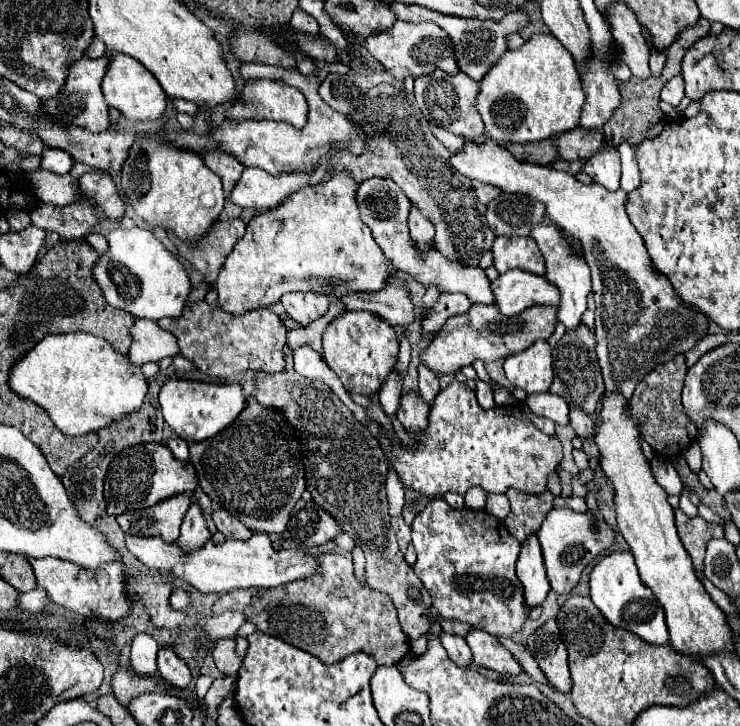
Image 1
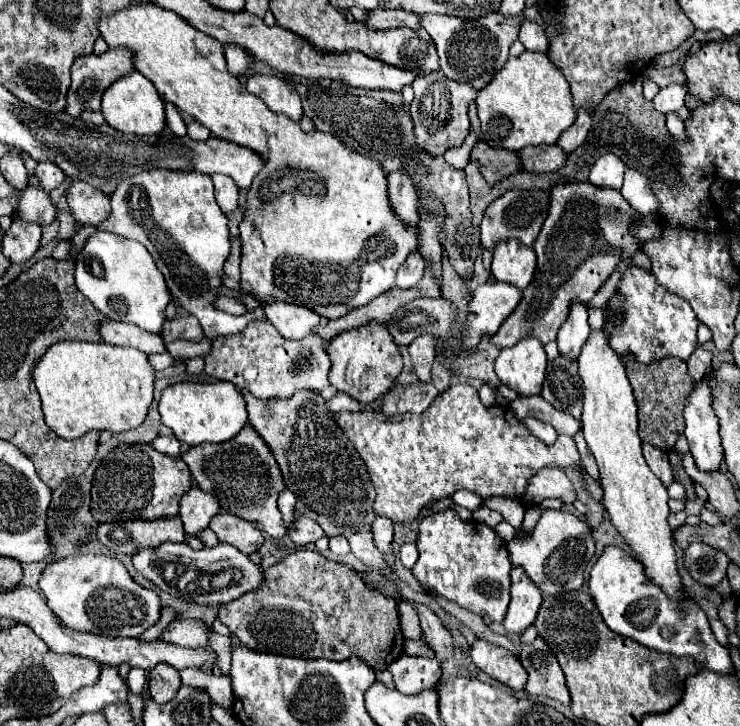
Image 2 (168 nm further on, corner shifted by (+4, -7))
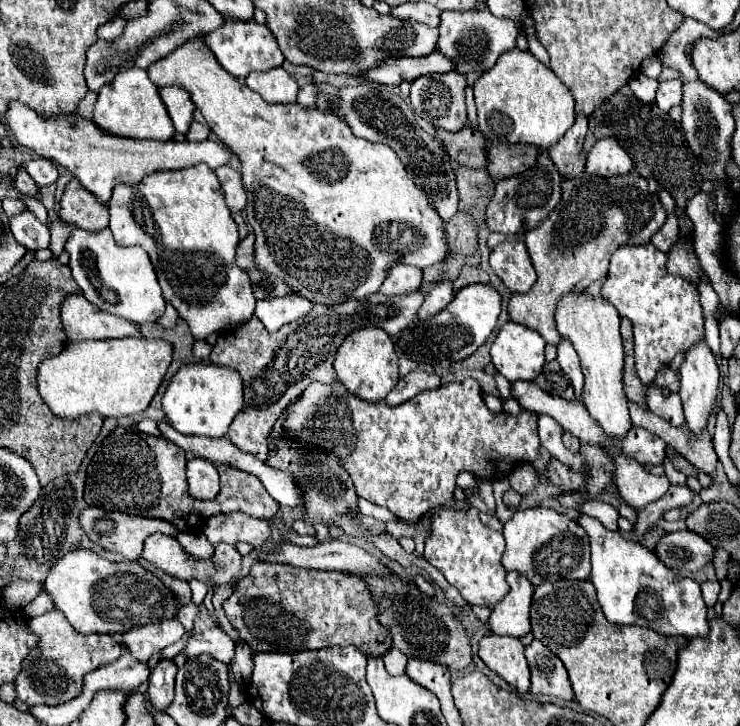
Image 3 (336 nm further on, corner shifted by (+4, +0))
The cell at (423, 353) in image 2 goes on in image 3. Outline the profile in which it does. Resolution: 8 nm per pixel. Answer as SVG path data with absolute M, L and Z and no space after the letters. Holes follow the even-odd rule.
M440 281L438 285L432 287L432 291L426 295L424 305L418 311L418 321L426 321L434 315L438 315L450 301L454 299L452 283L450 281Z

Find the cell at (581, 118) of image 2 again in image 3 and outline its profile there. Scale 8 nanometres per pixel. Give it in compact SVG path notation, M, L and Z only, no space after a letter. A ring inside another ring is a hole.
M584 113L576 115L576 123L552 145L548 155L564 177L576 177L584 171L586 155L582 153L582 141L588 129L588 117Z

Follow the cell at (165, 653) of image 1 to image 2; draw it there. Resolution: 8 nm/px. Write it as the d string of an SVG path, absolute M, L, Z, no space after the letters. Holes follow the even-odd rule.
M158 664L150 670L150 696L156 704L170 702L180 686L180 674L176 668L170 668L170 664Z

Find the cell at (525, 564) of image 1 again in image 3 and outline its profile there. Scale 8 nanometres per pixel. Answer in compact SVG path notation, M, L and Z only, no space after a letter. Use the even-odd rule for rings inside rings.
M508 571L506 577L510 593L502 599L490 615L490 629L496 635L522 637L530 631L530 603L534 595L534 585L518 571Z

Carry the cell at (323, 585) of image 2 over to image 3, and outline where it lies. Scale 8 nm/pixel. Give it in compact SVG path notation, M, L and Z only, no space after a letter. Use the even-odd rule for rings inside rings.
M258 561L222 607L232 627L254 651L294 653L354 645L368 657L382 657L392 649L392 635L378 621L378 605L368 585L338 571Z

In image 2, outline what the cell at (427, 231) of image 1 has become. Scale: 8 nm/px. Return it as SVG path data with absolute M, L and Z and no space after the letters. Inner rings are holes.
M420 252L410 254L406 264L402 264L402 268L396 274L396 286L398 288L410 288L410 286L418 284L422 274L424 274L424 266L426 266L426 262L420 256Z

